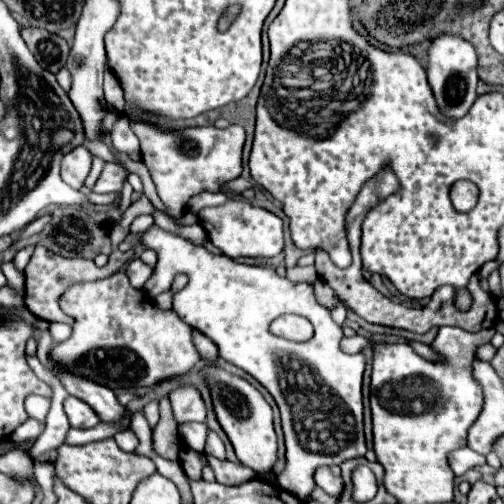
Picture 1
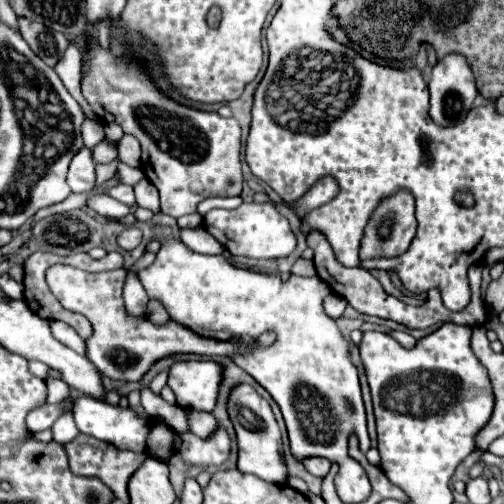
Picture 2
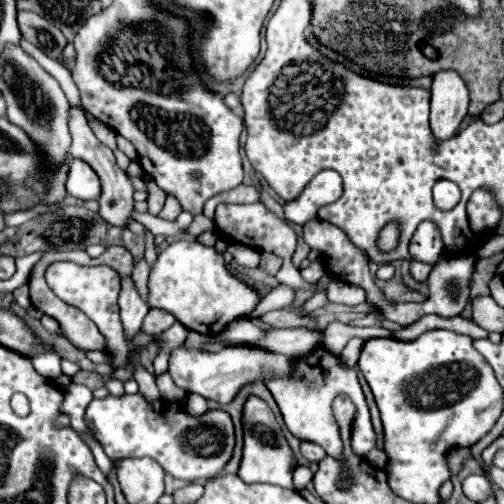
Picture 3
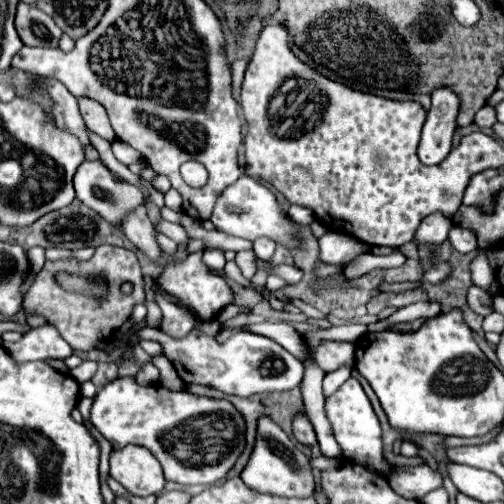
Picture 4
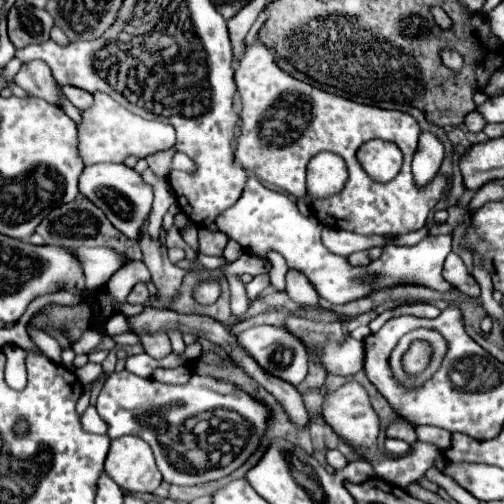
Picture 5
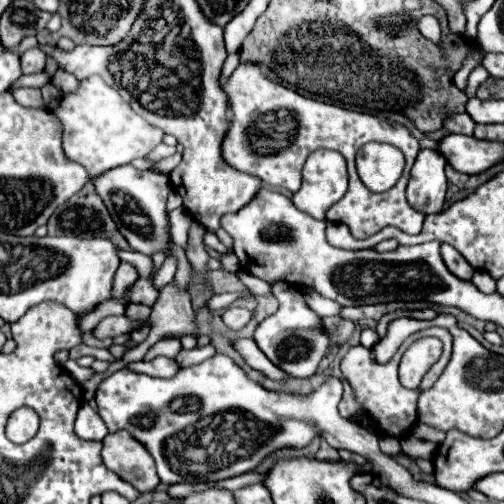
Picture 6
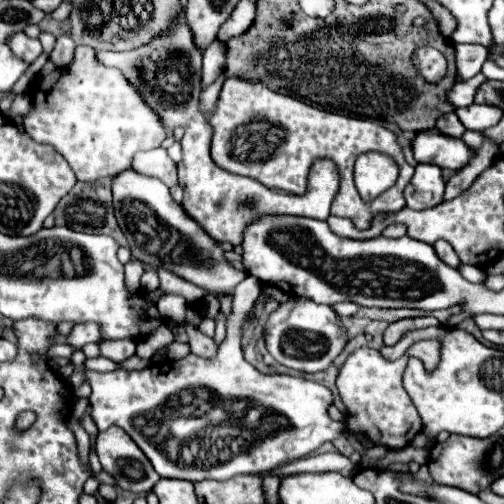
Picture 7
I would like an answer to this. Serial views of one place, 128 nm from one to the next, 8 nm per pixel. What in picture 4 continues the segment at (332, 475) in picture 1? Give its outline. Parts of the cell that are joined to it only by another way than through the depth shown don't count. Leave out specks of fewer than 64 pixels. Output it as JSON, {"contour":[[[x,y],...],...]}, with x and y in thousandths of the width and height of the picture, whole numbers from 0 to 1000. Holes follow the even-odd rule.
{"contour":[[[587,821],[579,845],[583,845],[583,869],[587,869],[595,881],[603,881],[603,885],[611,885],[611,889],[619,889],[619,885],[631,881],[627,861],[623,861],[623,849],[619,849],[619,841],[611,837],[611,829]]]}

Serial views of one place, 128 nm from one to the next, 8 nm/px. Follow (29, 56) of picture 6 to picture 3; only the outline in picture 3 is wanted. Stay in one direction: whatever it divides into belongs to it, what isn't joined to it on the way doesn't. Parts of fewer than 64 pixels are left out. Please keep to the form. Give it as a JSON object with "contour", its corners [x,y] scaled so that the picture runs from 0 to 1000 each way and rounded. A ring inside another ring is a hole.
{"contour":[[[143,214],[143,218],[139,218],[139,262],[143,262],[139,310],[143,310],[143,313],[163,313],[167,321],[175,321],[175,325],[187,333],[187,341],[194,345],[194,353],[198,353],[198,365],[202,365],[198,429],[202,429],[210,440],[246,452],[246,448],[250,448],[250,437],[258,433],[258,425],[262,425],[262,417],[266,417],[266,413],[262,413],[262,405],[266,405],[266,397],[262,397],[262,385],[266,385],[262,361],[254,357],[254,349],[246,345],[246,337],[234,333],[222,298],[194,282],[194,274],[190,274],[187,262],[183,262],[183,254],[175,250],[167,226],[163,226],[155,214]]]}

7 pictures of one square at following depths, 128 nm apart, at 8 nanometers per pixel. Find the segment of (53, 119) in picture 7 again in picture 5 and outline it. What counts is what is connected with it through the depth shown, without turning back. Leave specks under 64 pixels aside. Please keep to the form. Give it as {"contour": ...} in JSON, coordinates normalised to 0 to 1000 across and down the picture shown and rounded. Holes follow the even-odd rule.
{"contour":[[[206,183],[187,187],[187,210],[175,222],[163,222],[163,234],[167,234],[163,246],[155,250],[159,266],[155,302],[171,329],[194,321],[242,321],[250,310],[262,306],[274,313],[290,313],[294,306],[333,298],[345,286],[341,250],[266,230]]]}

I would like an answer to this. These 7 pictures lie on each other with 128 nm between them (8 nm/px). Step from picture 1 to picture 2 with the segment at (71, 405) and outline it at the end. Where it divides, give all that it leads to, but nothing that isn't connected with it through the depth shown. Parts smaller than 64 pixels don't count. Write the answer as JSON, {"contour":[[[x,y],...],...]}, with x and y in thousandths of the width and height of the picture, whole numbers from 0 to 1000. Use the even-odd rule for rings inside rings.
{"contour":[[[151,786],[143,794],[143,821],[147,821],[151,845],[159,857],[179,861],[194,873],[210,873],[218,881],[230,881],[230,889],[238,889],[238,893],[290,897],[290,861],[298,857],[302,841],[294,833],[274,829],[258,810],[242,813],[238,806],[222,806],[222,802],[187,794],[179,786]]]}

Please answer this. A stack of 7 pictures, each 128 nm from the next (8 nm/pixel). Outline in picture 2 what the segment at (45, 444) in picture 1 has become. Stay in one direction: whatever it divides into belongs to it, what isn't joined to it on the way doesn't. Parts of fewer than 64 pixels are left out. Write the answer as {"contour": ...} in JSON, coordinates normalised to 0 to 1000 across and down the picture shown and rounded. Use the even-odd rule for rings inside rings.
{"contour":[[[135,810],[123,813],[123,821],[115,825],[115,833],[103,841],[103,873],[111,873],[115,881],[131,881],[135,873],[155,865],[155,849],[147,841],[143,817]]]}

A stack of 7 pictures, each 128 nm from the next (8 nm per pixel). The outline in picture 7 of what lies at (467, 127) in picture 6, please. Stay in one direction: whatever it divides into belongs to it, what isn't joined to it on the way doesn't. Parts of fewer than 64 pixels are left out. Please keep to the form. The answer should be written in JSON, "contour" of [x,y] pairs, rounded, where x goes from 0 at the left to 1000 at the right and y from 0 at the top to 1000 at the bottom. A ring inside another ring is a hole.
{"contour":[[[901,222],[873,230],[873,238],[865,242],[865,254],[885,270],[901,270],[901,274],[913,274],[925,262],[925,254],[913,246],[913,234]]]}

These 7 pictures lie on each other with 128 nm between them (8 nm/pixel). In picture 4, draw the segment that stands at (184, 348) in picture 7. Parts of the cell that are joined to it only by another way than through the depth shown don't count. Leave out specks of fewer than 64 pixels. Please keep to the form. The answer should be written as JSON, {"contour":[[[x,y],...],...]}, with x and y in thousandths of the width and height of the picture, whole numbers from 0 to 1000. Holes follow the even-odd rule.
{"contour":[[[288,597],[288,607],[292,609],[292,625],[290,639],[298,649],[312,649],[312,645],[319,639],[321,619],[315,607],[308,599]],[[306,706],[302,710],[302,722],[317,734],[317,766],[333,770],[333,774],[365,774],[365,758],[357,754],[357,746],[349,742],[341,718],[329,714],[329,706]]]}

